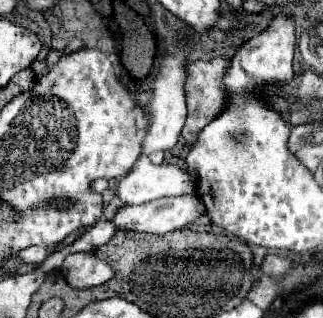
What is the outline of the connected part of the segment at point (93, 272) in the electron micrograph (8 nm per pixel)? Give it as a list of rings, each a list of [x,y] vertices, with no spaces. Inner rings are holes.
[[[75,252],[65,258],[61,274],[75,288],[95,288],[115,278],[115,268],[99,260],[95,252]]]

